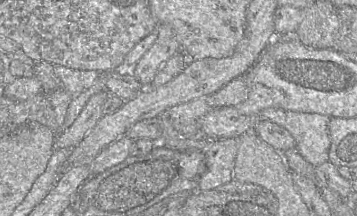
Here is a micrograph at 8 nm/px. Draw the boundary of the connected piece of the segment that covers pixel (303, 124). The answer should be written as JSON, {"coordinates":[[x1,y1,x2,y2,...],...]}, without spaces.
{"coordinates":[[267,108,257,116,287,129,295,140,299,154,313,167,329,160,329,116,281,108]]}

